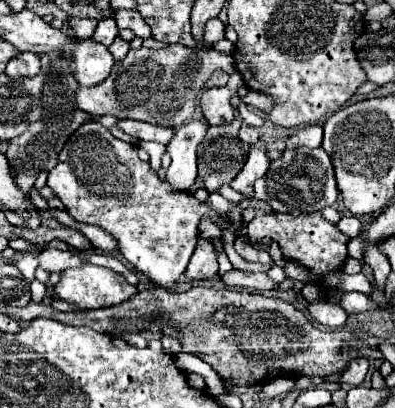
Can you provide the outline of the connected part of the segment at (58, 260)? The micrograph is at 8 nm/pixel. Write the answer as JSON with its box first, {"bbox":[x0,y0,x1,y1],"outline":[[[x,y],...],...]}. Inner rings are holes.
{"bbox":[39,249,83,273],"outline":[[[43,249],[39,253],[39,265],[47,273],[61,273],[67,267],[79,267],[83,261],[69,251],[57,251],[57,249]]]}

